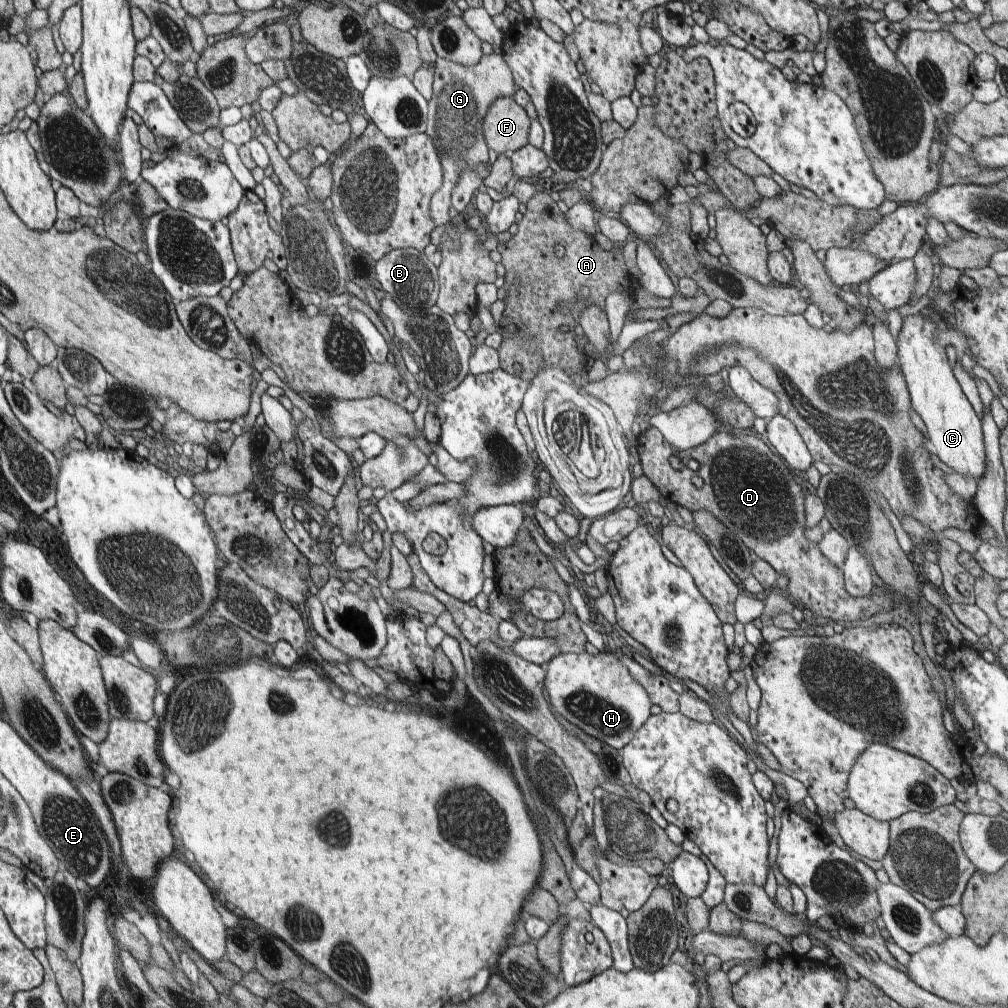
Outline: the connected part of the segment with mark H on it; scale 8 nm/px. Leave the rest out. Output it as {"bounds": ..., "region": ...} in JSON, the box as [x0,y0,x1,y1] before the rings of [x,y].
{"bounds":[547,650,653,751],"region":[[[608,650],[594,654],[559,653],[548,664],[547,694],[552,710],[586,734],[621,751],[651,718],[653,703],[618,656]]]}

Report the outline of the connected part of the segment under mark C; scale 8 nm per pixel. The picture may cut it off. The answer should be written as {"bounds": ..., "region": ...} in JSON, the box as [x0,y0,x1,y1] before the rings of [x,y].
{"bounds":[897,310,986,482],"region":[[[926,310],[914,316],[906,316],[903,321],[897,342],[898,362],[911,406],[927,428],[929,450],[954,472],[978,482],[986,474],[986,444],[982,422],[954,377],[945,348],[934,342],[936,319]]]}

